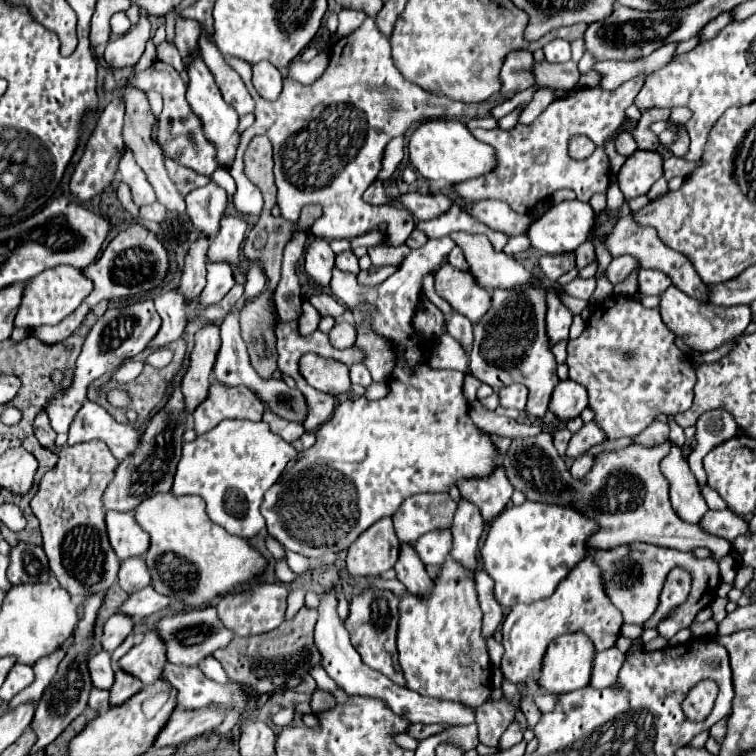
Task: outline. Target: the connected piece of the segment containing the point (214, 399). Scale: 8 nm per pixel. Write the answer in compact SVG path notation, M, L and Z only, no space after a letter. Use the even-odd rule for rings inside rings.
M213 381L209 387L207 399L193 411L195 417L195 431L203 435L219 425L223 419L249 419L261 421L263 405L247 393L243 387L227 387L219 381Z

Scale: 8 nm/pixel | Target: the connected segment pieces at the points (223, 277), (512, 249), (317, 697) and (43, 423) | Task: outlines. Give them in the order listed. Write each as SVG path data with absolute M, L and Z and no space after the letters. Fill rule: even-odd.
M207 263L207 285L205 285L205 289L199 297L199 309L191 317L191 323L201 321L203 317L199 315L199 311L219 303L229 293L229 289L233 285L235 285L235 277L233 277L231 265L227 265L227 263Z
M519 235L519 237L511 237L509 239L509 243L505 245L505 253L507 255L515 255L515 253L519 253L519 251L523 251L523 249L527 249L529 247L529 241L527 241L527 237L525 235Z
M321 689L313 691L313 695L311 695L313 713L321 713L321 711L327 711L327 709L333 709L335 705L337 705L337 699L329 691L321 691Z
M43 411L43 413L39 413L37 417L35 417L35 437L37 437L37 441L43 445L43 447L49 447L49 449L53 449L53 441L55 441L55 431L51 429L51 425L49 425L49 417L47 417L47 413Z

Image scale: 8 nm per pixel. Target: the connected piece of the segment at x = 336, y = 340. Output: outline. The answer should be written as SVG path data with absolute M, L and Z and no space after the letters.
M339 321L335 323L335 327L329 331L329 341L335 349L347 349L347 347L353 347L355 343L355 337L357 337L357 331L351 323L347 321Z

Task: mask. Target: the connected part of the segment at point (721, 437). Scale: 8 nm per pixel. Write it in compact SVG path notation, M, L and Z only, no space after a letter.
M711 409L705 411L697 419L697 429L695 432L696 446L693 453L689 455L687 463L691 467L691 473L697 477L699 485L703 487L707 483L707 477L703 473L701 459L719 443L727 441L735 435L737 424L732 415L724 409Z

